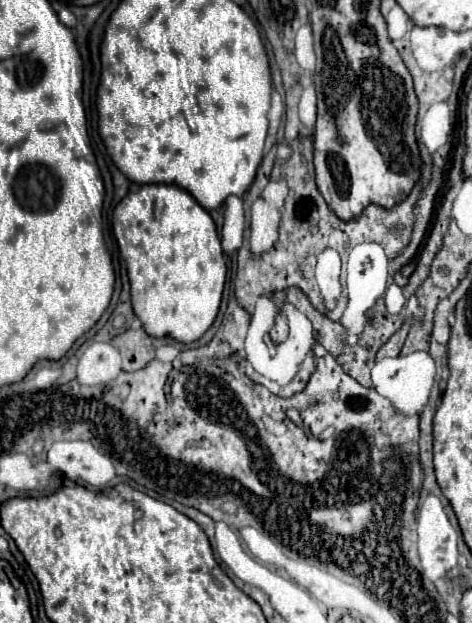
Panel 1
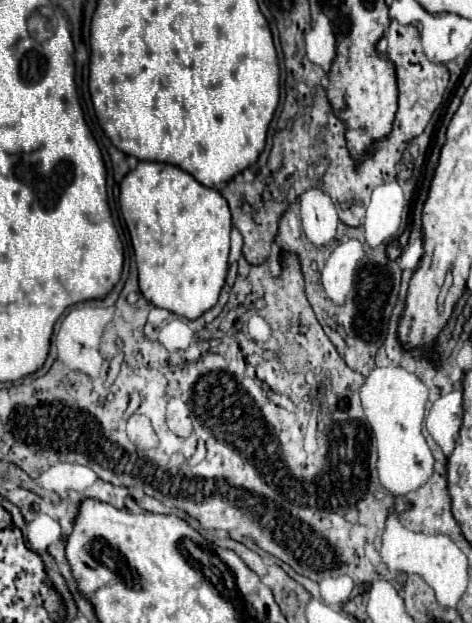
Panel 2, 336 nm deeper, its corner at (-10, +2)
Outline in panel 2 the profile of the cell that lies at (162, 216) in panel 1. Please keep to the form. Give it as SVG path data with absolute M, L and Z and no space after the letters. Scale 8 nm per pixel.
M138 162L120 184L120 210L130 233L144 298L188 320L210 310L218 302L228 272L232 218L224 196L202 186L178 166Z

